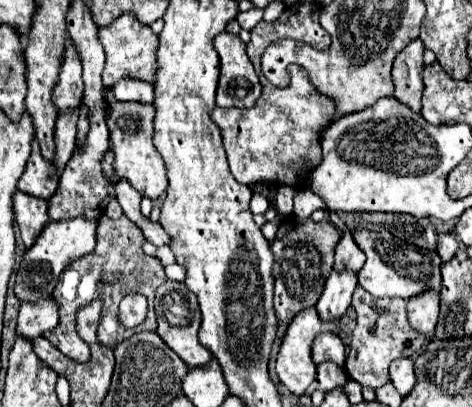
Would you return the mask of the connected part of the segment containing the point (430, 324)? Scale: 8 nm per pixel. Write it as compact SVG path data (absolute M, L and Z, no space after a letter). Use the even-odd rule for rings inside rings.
M428 289L428 291L408 299L408 307L406 307L408 321L414 329L424 331L424 335L428 335L428 339L434 339L432 331L438 321L438 301L440 301L440 295L434 289Z

